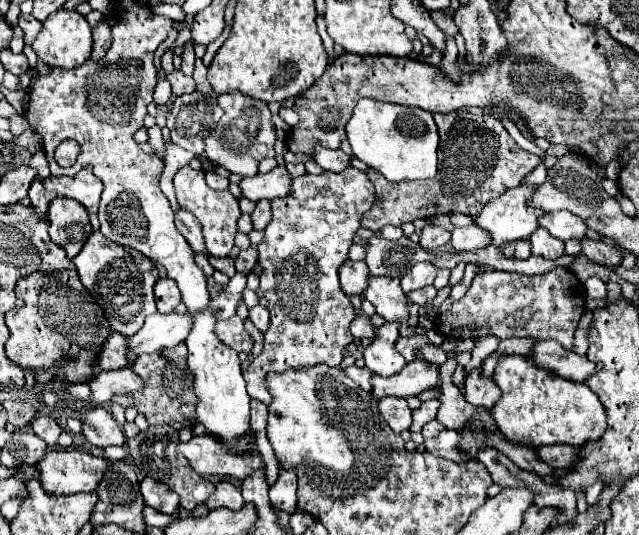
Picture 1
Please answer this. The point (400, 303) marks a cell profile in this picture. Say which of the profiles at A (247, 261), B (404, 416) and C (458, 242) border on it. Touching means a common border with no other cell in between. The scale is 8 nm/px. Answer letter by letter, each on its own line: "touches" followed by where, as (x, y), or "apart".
A: apart
B: apart
C: apart

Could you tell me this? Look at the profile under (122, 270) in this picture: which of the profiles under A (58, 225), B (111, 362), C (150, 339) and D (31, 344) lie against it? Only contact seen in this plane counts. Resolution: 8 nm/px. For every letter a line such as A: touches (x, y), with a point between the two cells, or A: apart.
A: touches (83, 245)
B: touches (120, 333)
C: touches (142, 324)
D: touches (94, 299)

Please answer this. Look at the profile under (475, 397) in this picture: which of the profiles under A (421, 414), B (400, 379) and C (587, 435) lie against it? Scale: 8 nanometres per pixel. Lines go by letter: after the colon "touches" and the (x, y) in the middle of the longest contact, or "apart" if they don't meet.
A: apart
B: apart
C: touches (499, 392)

